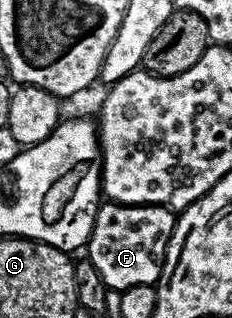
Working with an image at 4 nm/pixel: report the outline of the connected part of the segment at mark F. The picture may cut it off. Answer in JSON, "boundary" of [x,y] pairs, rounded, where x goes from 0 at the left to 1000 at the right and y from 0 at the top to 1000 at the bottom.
{"boundary":[[[453,632],[422,648],[418,679],[401,698],[401,730],[384,739],[375,767],[375,808],[392,821],[392,833],[409,833],[409,846],[427,846],[427,871],[444,871],[457,906],[496,909],[491,918],[517,921],[556,912],[560,903],[634,903],[672,893],[698,874],[694,836],[711,827],[711,786],[728,777],[728,748],[746,739],[746,682],[750,667],[711,648],[591,648],[582,642],[530,642]]]}

